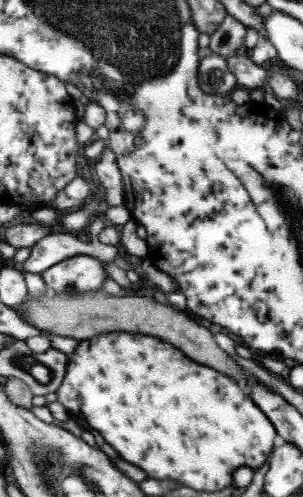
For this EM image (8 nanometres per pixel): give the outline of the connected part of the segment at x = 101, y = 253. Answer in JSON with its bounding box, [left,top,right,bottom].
[24,234,120,274]

